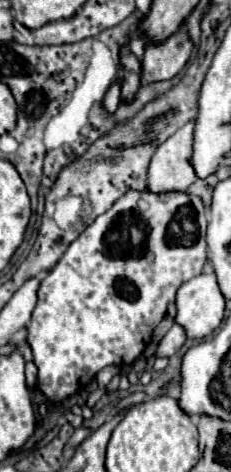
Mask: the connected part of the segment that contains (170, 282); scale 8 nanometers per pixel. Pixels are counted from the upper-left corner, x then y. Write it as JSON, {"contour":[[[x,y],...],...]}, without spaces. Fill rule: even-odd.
{"contour":[[[143,190],[121,196],[79,234],[43,278],[37,306],[27,324],[27,342],[39,370],[37,388],[49,398],[49,404],[73,396],[79,388],[89,384],[101,368],[111,364],[129,366],[139,358],[149,344],[153,330],[165,318],[169,304],[175,304],[179,286],[203,272],[203,264],[207,262],[205,230],[207,216],[199,196],[187,192],[155,194]]]}

